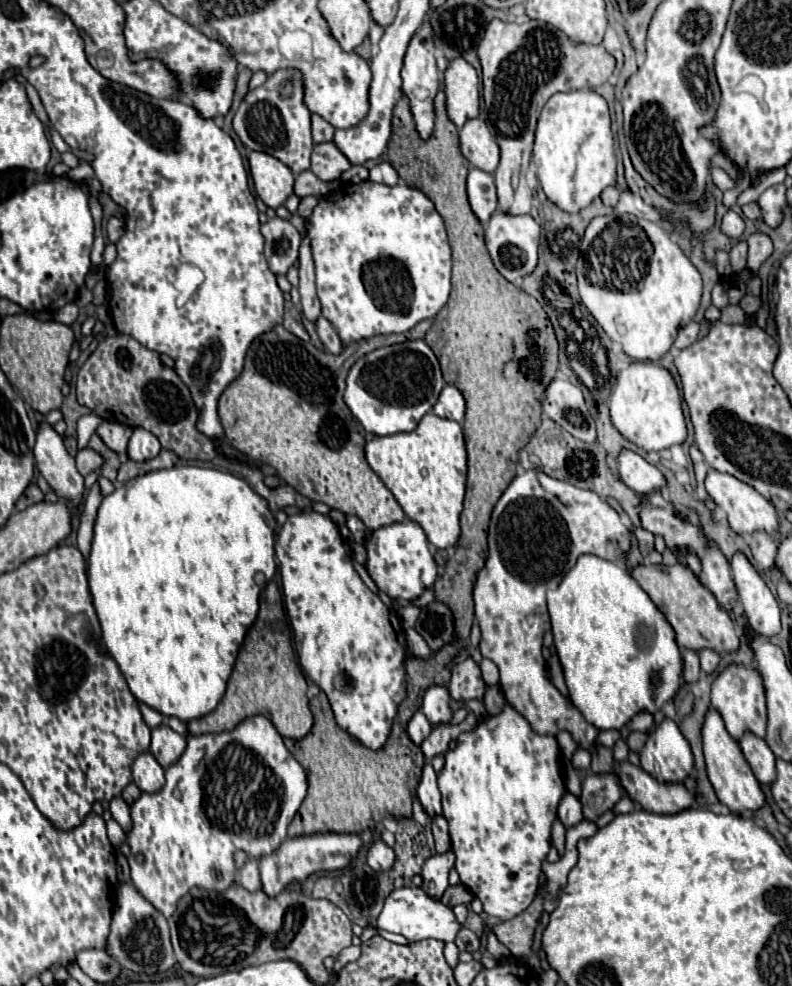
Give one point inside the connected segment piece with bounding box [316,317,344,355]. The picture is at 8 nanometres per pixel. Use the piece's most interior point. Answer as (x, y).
(327, 333)

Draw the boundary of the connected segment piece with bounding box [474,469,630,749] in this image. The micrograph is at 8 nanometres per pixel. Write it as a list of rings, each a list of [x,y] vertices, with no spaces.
[[[530,469],[514,477],[508,485],[502,501],[528,505],[528,507],[494,507],[488,531],[488,559],[484,569],[478,573],[478,581],[474,585],[474,611],[482,629],[480,651],[486,659],[494,661],[500,671],[500,689],[504,691],[508,703],[528,719],[532,729],[542,735],[556,735],[566,729],[578,741],[582,749],[592,749],[592,743],[598,735],[598,729],[592,727],[576,707],[568,705],[560,691],[550,683],[546,675],[546,661],[542,657],[542,635],[544,629],[550,627],[548,611],[546,611],[546,591],[560,585],[564,573],[576,563],[576,559],[584,553],[620,561],[622,555],[630,549],[630,531],[622,525],[618,513],[600,499],[594,491],[578,489],[566,481],[558,481],[548,477],[542,471]]]

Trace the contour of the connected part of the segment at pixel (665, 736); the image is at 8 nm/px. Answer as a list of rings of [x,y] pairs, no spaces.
[[[664,719],[650,733],[640,751],[640,767],[662,783],[680,783],[690,775],[694,757],[672,719]]]

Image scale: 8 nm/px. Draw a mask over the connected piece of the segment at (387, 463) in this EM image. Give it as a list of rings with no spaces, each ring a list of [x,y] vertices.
[[[426,413],[412,433],[396,433],[368,441],[366,461],[392,491],[404,513],[424,529],[432,545],[448,549],[458,543],[468,473],[466,437],[460,423]]]

